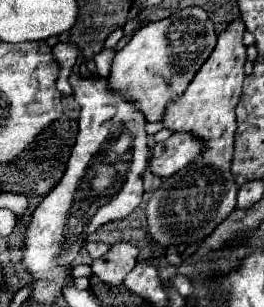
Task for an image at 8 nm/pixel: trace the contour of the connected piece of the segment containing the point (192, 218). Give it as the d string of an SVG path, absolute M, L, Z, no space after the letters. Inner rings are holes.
M235 17L219 35L211 57L201 65L199 73L191 79L191 85L183 95L175 97L163 117L163 125L171 131L189 131L203 137L205 151L195 163L177 171L173 177L163 179L161 187L153 193L147 203L149 235L161 243L193 243L207 237L233 209L237 201L237 183L229 171L233 155L233 133L235 133L235 105L241 95L245 79L243 67L247 61L247 47L243 33L247 31L241 17Z

